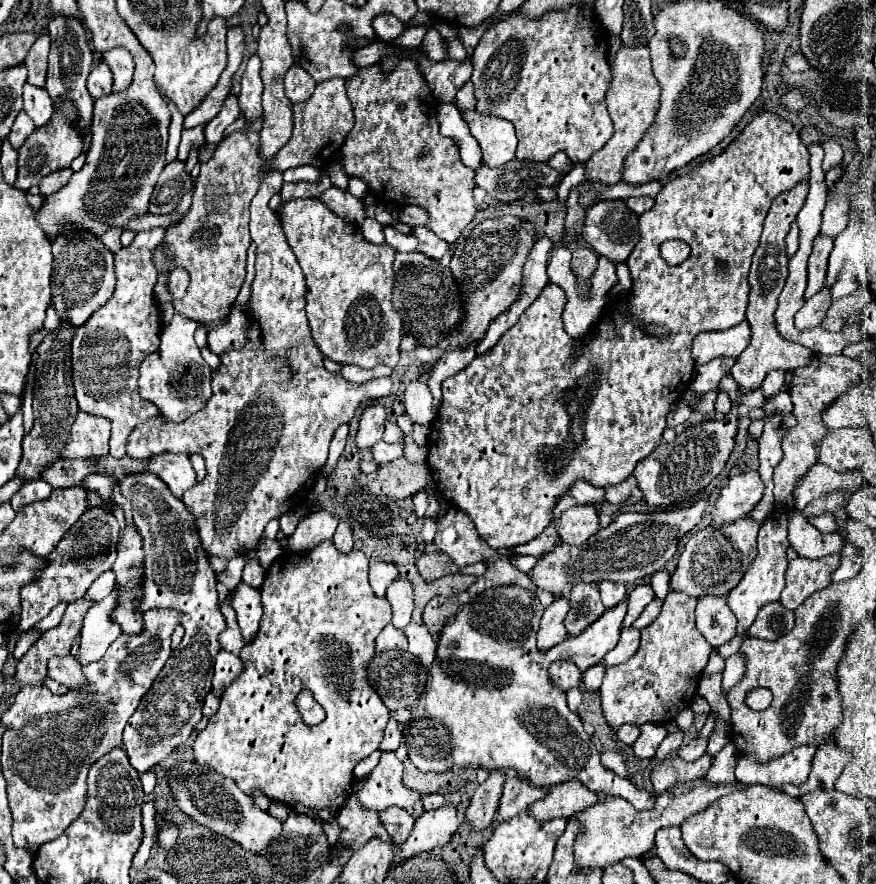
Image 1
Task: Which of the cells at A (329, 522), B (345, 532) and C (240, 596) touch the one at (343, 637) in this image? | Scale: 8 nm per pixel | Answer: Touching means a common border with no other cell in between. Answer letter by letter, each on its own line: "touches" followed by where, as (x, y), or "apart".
A: touches (310, 549)
B: touches (339, 550)
C: touches (260, 618)

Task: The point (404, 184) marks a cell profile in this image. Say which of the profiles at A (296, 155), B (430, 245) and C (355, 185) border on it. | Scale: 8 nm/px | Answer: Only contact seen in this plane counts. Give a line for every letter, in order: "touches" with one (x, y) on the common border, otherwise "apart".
A: touches (352, 111)
B: touches (439, 236)
C: touches (362, 178)

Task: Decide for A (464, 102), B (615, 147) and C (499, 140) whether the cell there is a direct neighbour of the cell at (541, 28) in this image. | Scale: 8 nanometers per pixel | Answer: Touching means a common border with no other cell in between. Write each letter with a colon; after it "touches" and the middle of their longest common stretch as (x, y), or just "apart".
A: touches (473, 93)
B: touches (609, 115)
C: touches (506, 120)

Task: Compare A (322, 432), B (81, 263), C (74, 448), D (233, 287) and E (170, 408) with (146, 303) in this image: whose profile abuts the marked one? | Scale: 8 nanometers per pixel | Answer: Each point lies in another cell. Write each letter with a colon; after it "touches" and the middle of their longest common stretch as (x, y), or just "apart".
A: touches (135, 428)
B: touches (108, 299)
C: touches (109, 425)
D: touches (154, 249)
E: touches (139, 374)

